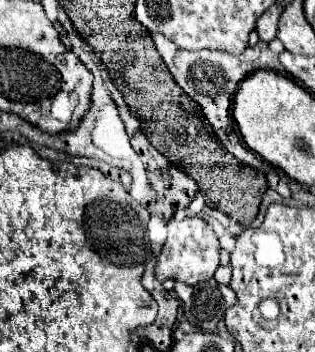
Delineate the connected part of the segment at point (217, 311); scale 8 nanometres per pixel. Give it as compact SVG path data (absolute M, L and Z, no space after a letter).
M214 278L194 286L176 282L174 292L184 304L186 320L204 332L212 332L222 320L224 312L236 304L234 290L226 284L216 282Z

